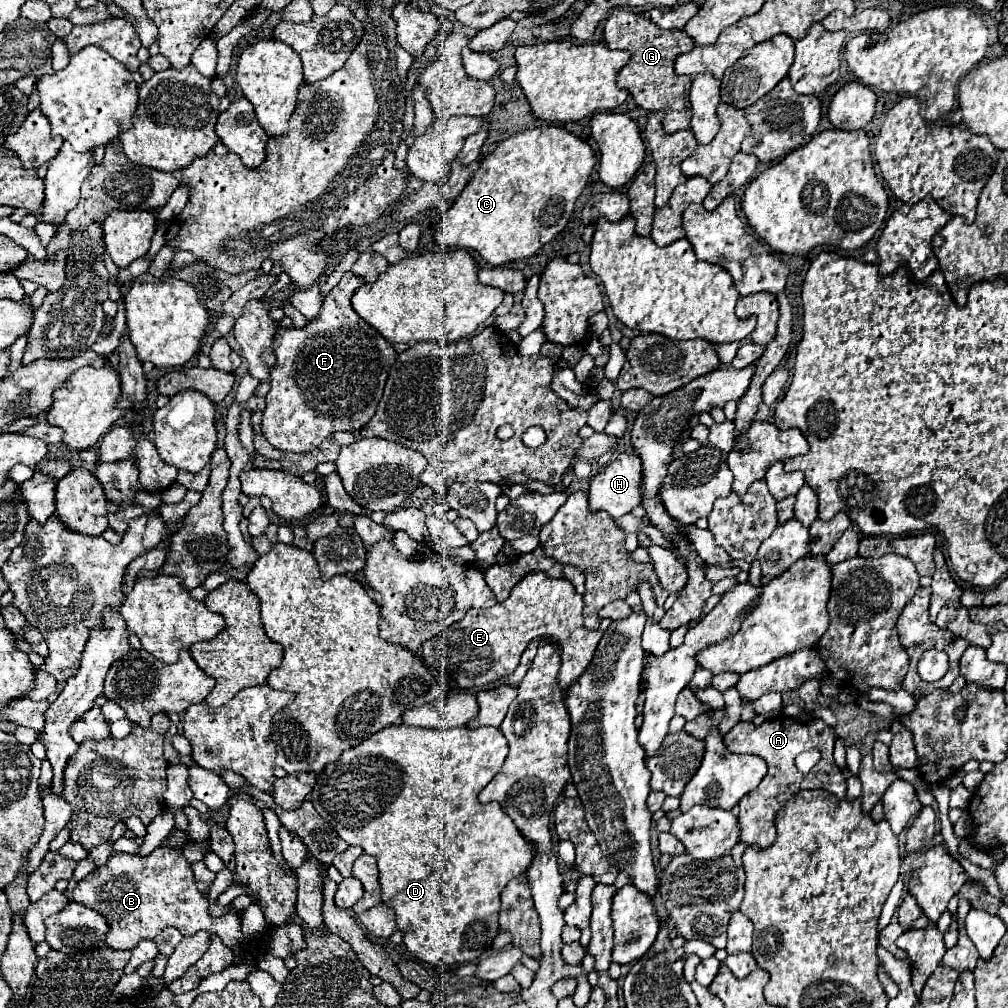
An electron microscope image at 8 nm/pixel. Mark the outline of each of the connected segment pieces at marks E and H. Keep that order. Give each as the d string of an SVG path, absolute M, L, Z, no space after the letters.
M544 572L524 576L510 592L508 600L488 608L470 610L460 622L422 644L422 660L428 668L442 674L462 690L484 688L498 678L514 672L526 646L542 634L552 636L562 648L562 668L558 684L566 692L590 666L602 632L586 630L582 618L582 596L564 578L548 578Z
M618 454L612 464L600 470L588 490L592 510L606 510L612 518L628 514L642 502L642 470L636 454Z

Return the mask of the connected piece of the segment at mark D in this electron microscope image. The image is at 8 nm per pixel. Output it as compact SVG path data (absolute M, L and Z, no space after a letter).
M400 724L400 726L386 726L380 732L372 734L368 740L364 740L362 744L358 744L350 750L344 750L336 762L328 764L320 774L316 774L316 784L310 792L310 800L316 808L316 812L322 816L324 822L328 822L338 832L338 836L344 842L360 846L366 854L376 858L378 870L380 870L382 902L394 910L398 930L404 934L404 944L410 950L410 954L424 962L456 966L456 964L478 960L482 956L482 952L486 952L492 946L492 942L500 930L498 912L500 912L502 890L506 888L506 884L512 878L518 878L520 874L524 874L536 856L534 844L522 838L522 834L516 828L516 824L512 822L512 818L508 818L506 810L498 802L482 804L478 800L478 792L494 778L494 774L504 764L506 756L508 756L508 742L506 742L504 734L500 732L500 728L484 726L484 728L472 730L472 728L462 726L462 728L450 728L450 730L426 730L426 728L410 728L410 726Z

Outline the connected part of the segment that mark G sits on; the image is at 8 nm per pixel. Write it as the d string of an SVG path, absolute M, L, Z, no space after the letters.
M612 12L604 26L604 42L608 48L622 48L630 52L630 62L620 70L616 82L620 88L626 88L636 104L650 112L664 112L664 130L678 132L690 128L690 106L688 106L688 90L690 76L678 76L674 72L674 60L682 52L690 52L694 48L694 40L682 30L662 30L650 22L650 18L636 12Z

